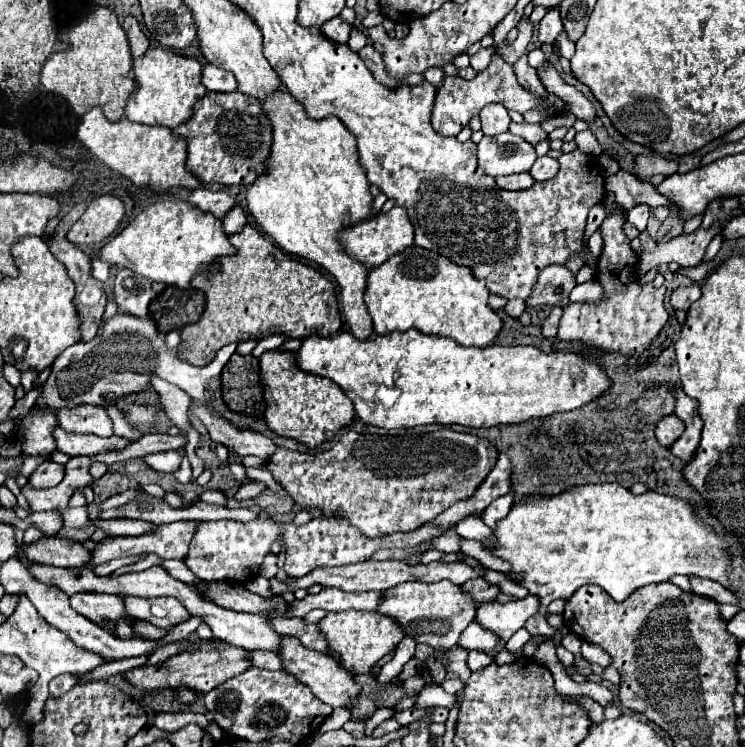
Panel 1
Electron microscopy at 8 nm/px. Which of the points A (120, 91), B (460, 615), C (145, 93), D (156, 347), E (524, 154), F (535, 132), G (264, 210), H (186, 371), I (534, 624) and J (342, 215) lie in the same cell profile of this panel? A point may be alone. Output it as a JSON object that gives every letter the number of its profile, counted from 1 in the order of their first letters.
{"A":1,"B":2,"C":3,"D":4,"E":5,"F":6,"G":7,"H":4,"I":8,"J":7}

